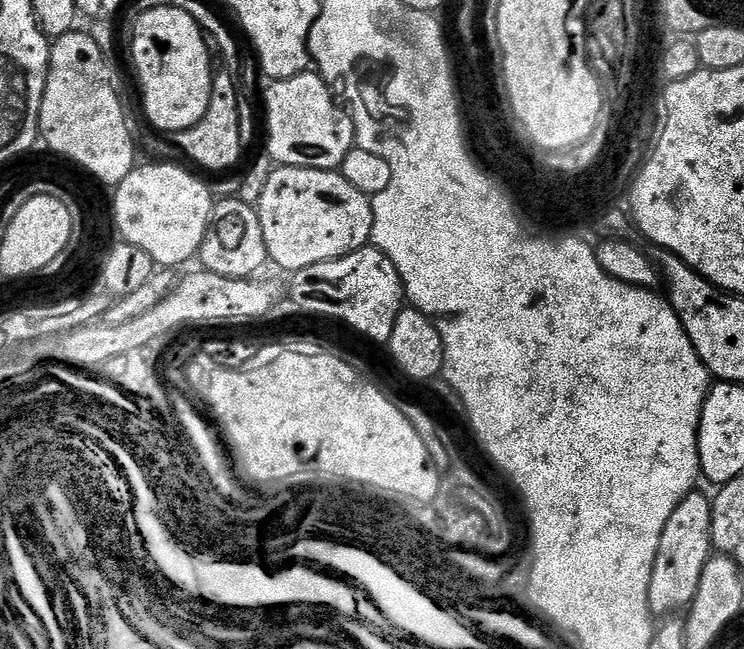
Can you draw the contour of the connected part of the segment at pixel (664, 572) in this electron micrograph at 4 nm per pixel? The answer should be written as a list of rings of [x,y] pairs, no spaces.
[[[693,490],[670,514],[666,521],[666,530],[662,530],[662,542],[658,542],[658,558],[654,558],[654,574],[650,580],[650,594],[648,595],[648,605],[653,617],[668,618],[679,613],[679,608],[687,609],[692,603],[698,590],[698,582],[702,582],[702,570],[706,562],[714,554],[712,546],[712,502],[706,495],[703,496],[700,490]]]

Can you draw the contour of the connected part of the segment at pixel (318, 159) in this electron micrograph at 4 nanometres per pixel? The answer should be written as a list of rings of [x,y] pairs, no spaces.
[[[309,70],[300,72],[294,78],[286,78],[285,80],[278,80],[267,85],[268,93],[264,96],[264,108],[268,111],[268,148],[266,148],[267,155],[271,156],[277,165],[286,168],[313,168],[314,170],[326,170],[327,172],[339,169],[342,158],[346,158],[346,154],[350,154],[350,150],[357,143],[356,136],[358,130],[352,124],[352,119],[344,111],[343,107],[338,103],[335,96],[332,95],[331,88],[328,87],[326,81],[323,80],[315,71]]]

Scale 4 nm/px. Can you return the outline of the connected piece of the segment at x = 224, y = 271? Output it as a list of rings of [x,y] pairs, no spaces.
[[[238,198],[232,200],[217,199],[212,206],[206,238],[198,253],[198,264],[203,271],[222,274],[222,278],[255,277],[263,264],[269,263],[266,250],[266,238],[262,238],[262,222],[255,207]]]

